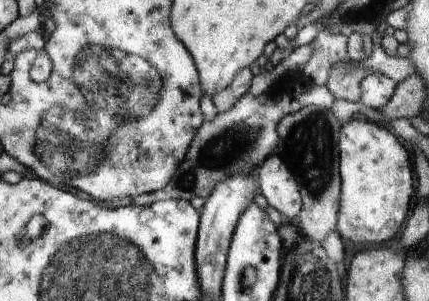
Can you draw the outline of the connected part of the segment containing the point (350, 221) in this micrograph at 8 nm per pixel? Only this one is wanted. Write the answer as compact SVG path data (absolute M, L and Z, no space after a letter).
M349 119L345 121L345 131L341 131L340 137L341 148L341 179L345 183L345 191L341 191L341 223L336 223L336 231L339 233L341 239L347 239L347 241L353 241L353 243L381 243L381 241L387 241L391 237L397 235L397 231L401 229L407 213L409 213L409 207L411 207L411 197L413 197L413 171L411 171L411 163L409 163L409 153L405 151L405 147L401 145L401 141L389 133L385 129L385 124L381 127L377 127L375 122L361 121L361 119Z

